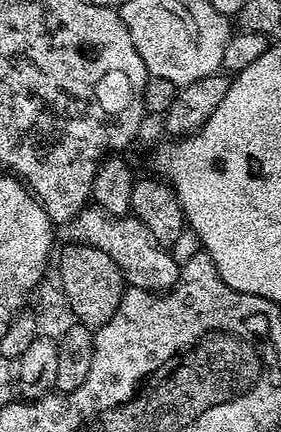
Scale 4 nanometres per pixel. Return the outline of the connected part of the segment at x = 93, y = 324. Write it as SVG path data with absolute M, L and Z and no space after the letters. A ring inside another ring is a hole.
M67 243L64 246L57 253L59 286L65 291L65 299L69 299L69 307L73 307L76 322L92 331L100 329L105 323L109 323L109 319L113 319L113 311L117 311L121 303L125 288L123 273L115 260L97 247L78 243Z

